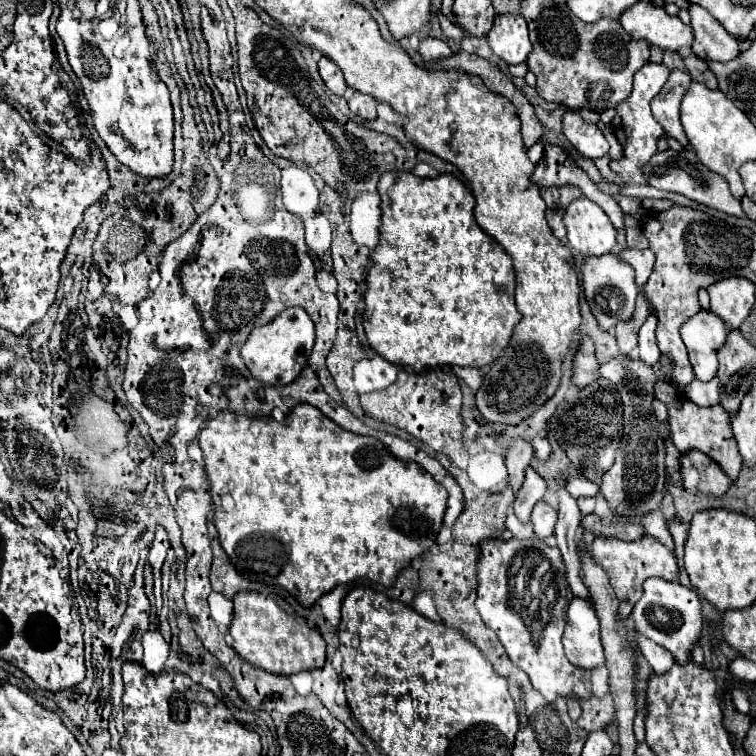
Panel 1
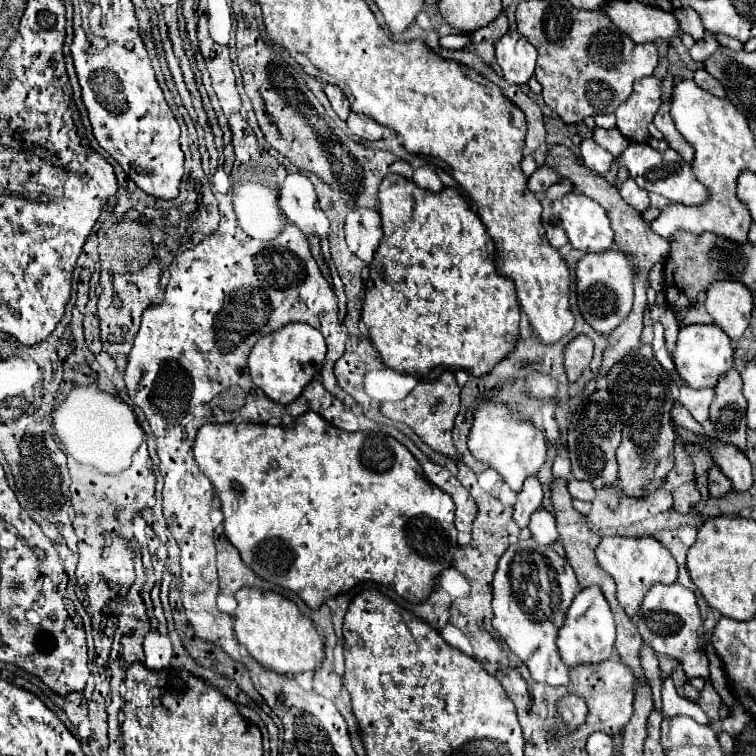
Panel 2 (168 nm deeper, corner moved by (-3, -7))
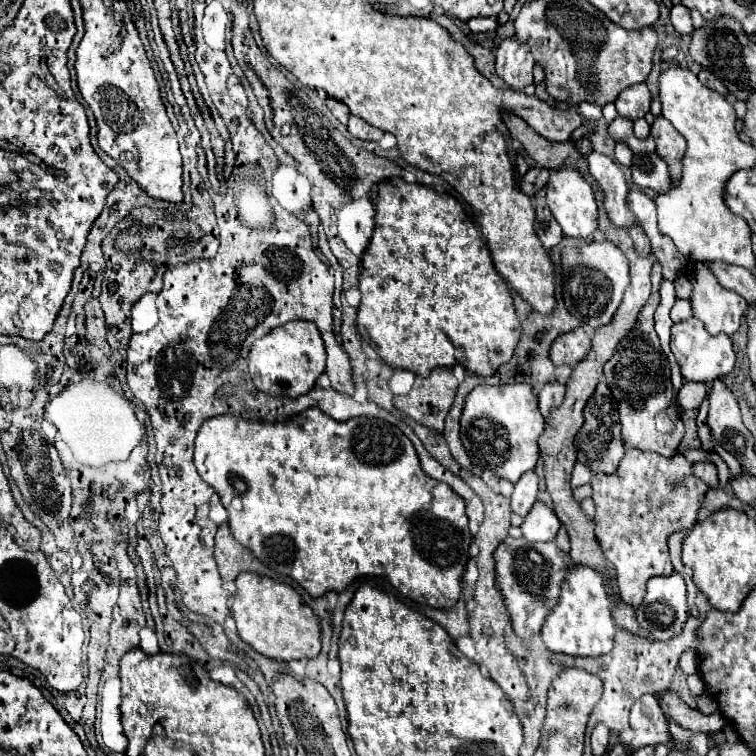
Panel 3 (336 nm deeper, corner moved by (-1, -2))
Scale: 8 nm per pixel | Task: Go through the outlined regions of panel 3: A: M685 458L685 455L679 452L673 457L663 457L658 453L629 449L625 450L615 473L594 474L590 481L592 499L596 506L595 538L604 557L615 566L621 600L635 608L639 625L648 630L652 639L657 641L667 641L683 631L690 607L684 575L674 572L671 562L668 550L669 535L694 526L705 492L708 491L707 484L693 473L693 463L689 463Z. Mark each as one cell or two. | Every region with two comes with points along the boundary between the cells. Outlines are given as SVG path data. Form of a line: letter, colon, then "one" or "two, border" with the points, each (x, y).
A: two, border (673, 571), (671, 574), (653, 576), (645, 584), (645, 593), (642, 601), (635, 608)

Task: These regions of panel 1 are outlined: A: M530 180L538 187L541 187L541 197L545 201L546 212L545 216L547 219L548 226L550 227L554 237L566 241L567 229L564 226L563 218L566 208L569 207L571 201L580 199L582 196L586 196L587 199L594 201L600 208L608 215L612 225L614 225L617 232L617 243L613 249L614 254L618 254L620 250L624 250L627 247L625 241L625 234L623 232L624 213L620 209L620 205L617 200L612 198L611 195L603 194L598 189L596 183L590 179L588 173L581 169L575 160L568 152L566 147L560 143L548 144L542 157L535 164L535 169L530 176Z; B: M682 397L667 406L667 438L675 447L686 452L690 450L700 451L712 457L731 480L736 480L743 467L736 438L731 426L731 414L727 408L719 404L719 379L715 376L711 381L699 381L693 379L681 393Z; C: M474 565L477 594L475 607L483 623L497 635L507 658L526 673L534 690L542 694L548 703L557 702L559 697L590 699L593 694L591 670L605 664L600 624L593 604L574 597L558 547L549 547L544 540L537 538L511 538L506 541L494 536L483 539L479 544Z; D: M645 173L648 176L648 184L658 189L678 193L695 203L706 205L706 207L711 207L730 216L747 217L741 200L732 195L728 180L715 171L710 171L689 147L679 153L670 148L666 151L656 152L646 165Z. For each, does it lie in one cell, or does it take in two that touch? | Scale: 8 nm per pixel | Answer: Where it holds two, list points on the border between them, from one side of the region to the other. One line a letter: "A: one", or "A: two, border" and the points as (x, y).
A: two, border (541, 188), (571, 184), (576, 186), (583, 195)
B: two, border (682, 397), (684, 396), (699, 406), (718, 404)
C: two, border (573, 596), (566, 607), (564, 628), (560, 637), (562, 650), (573, 664), (590, 670)
D: one

